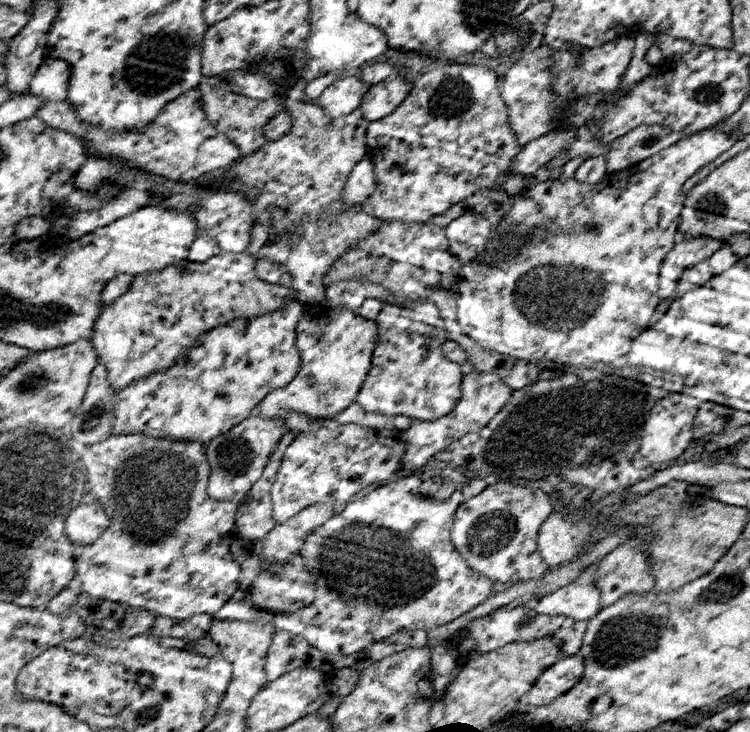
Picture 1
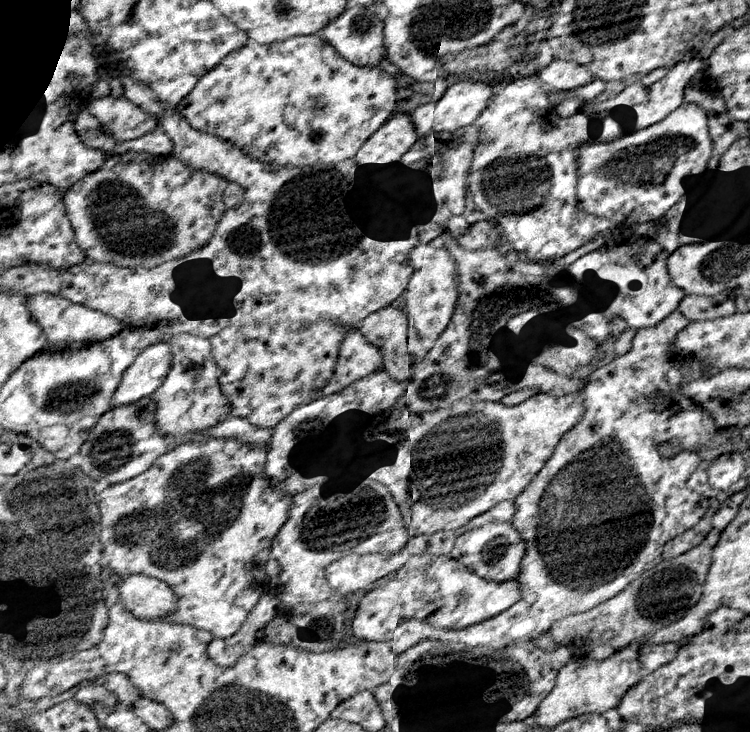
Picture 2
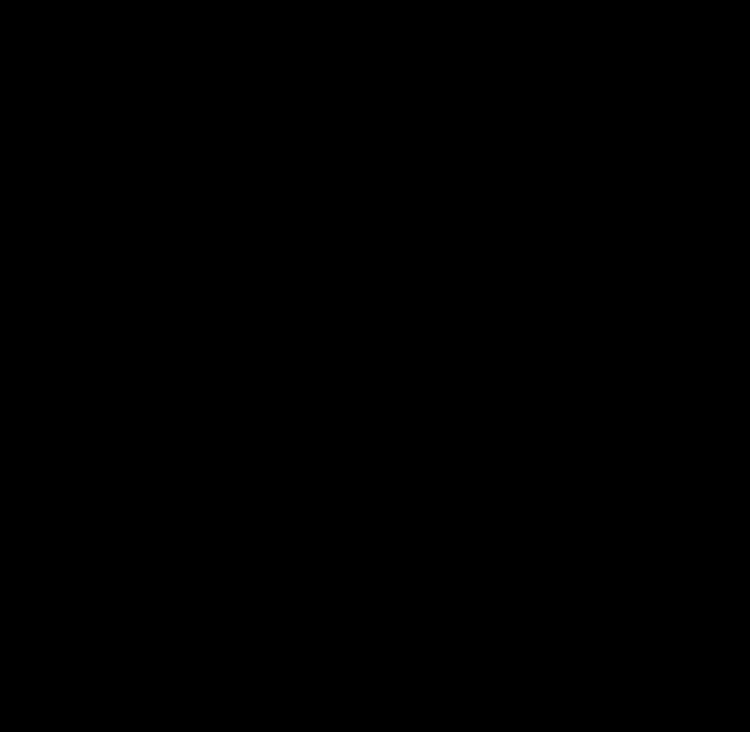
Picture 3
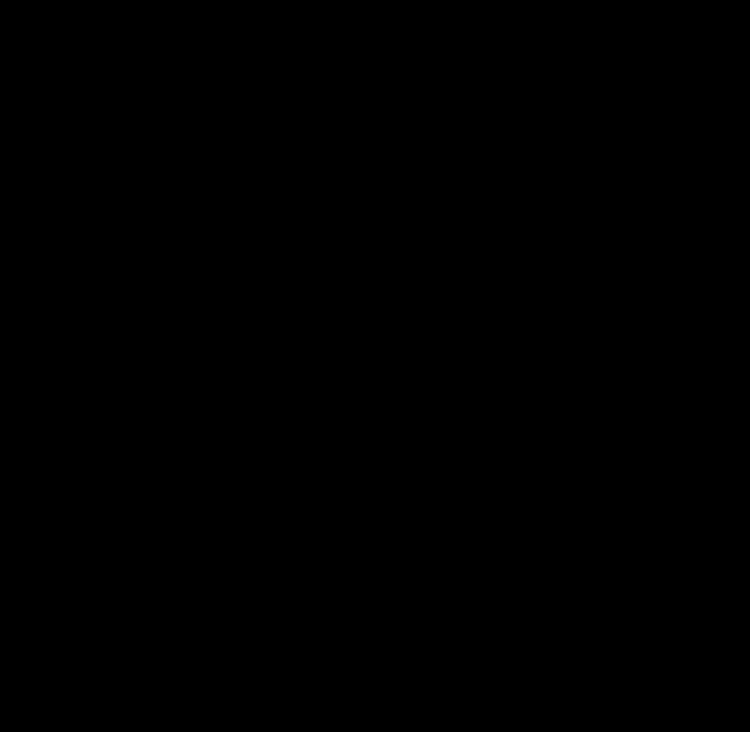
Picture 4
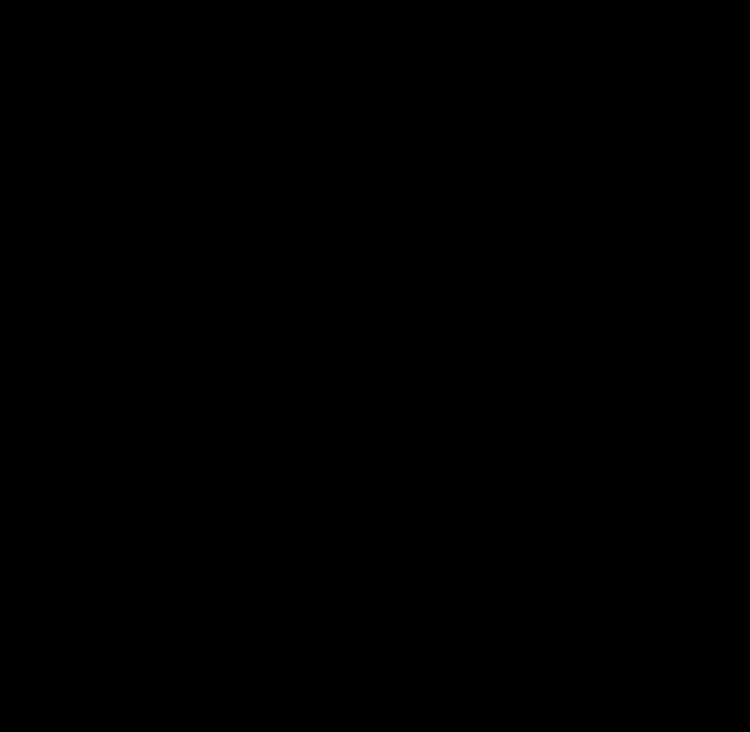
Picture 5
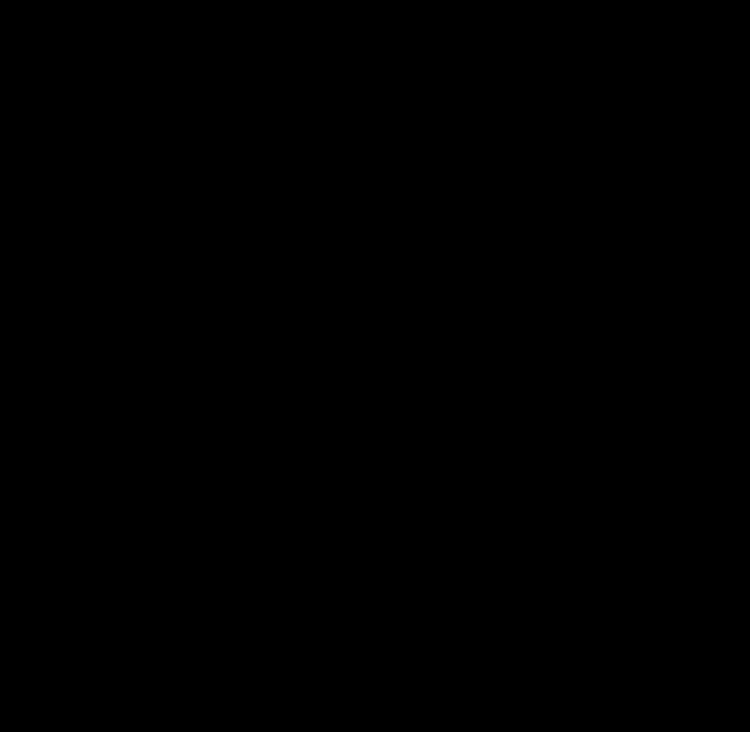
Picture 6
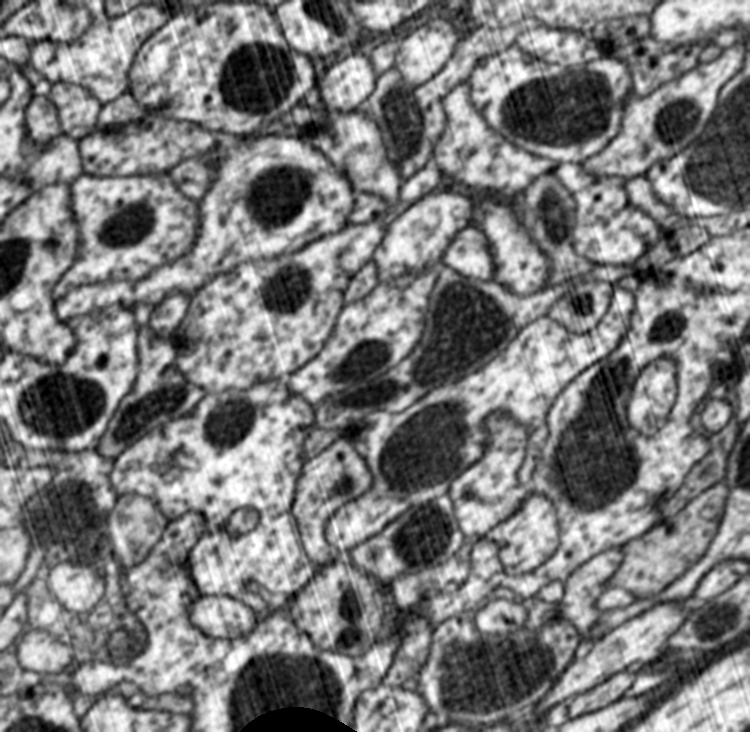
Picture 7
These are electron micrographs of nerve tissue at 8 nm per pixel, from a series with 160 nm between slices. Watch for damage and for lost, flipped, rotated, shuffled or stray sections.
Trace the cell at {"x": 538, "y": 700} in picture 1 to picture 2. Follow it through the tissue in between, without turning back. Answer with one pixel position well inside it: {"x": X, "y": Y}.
{"x": 589, "y": 730}

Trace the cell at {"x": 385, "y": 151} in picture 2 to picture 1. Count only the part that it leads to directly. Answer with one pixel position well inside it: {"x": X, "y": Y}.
{"x": 347, "y": 94}

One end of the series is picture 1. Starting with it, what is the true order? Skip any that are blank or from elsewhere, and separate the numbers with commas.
1, 2, 7

